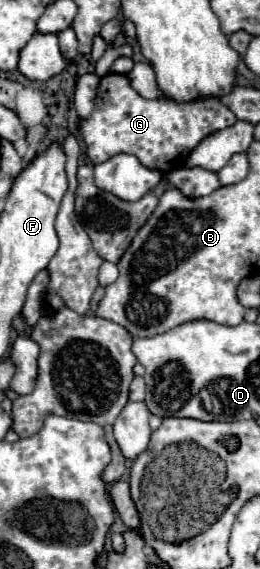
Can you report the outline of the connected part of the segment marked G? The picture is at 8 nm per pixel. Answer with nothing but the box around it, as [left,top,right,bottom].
[79,72,235,174]

